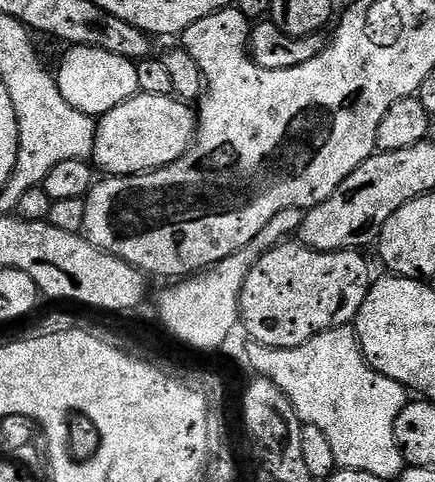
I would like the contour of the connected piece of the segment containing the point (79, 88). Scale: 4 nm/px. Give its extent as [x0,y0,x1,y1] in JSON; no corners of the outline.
[56,46,140,118]

